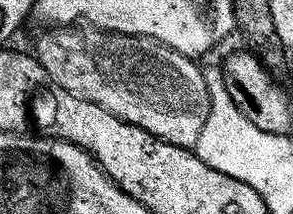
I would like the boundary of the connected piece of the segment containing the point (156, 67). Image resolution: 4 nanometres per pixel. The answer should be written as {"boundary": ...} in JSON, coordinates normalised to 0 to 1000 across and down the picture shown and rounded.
{"boundary":[[[184,117],[119,192],[109,238],[137,304],[150,304],[164,360],[177,360],[205,416],[232,416],[232,435],[287,472],[314,472],[369,509],[369,528],[403,556],[437,565],[587,678],[659,692],[683,640],[683,603],[696,603],[717,458],[693,318],[676,318],[652,262],[601,248],[529,182],[498,182],[488,164],[406,164],[304,117]]]}

